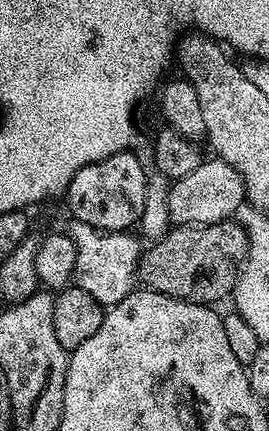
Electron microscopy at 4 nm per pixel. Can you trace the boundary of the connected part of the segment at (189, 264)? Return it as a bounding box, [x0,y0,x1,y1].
[137,220,247,304]

